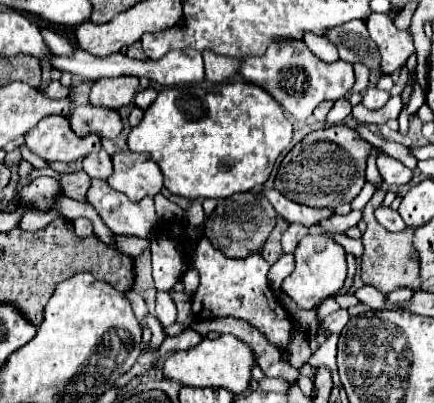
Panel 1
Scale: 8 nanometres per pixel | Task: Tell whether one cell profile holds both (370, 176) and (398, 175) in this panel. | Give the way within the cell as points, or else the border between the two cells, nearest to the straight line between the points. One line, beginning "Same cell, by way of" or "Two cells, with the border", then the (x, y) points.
Two cells, with the border (381, 151), (377, 154), (376, 157), (376, 167), (378, 167), (378, 171), (380, 172), (382, 179), (384, 179), (385, 184)

